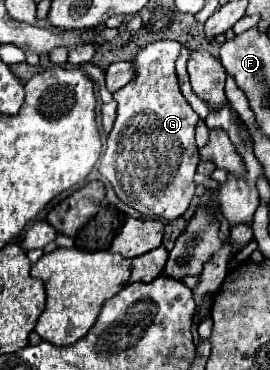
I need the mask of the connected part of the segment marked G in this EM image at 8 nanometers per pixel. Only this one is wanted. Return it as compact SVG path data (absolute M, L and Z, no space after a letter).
M159 40L147 44L135 58L135 80L123 86L113 94L117 106L117 120L113 130L107 136L103 156L99 160L99 172L111 182L115 194L127 202L131 208L145 216L159 216L165 220L179 218L187 208L195 194L195 170L199 164L199 152L195 144L195 124L199 120L197 112L187 104L179 90L175 60L179 56L181 44L175 40Z

